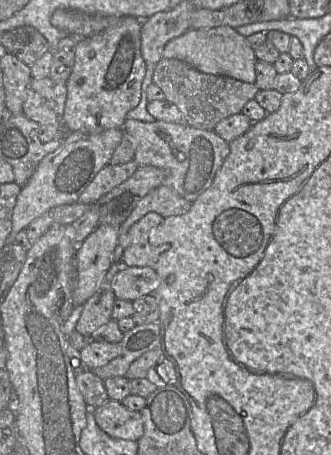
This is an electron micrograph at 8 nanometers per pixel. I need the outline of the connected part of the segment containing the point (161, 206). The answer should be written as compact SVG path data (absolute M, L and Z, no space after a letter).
M161 185L146 194L135 206L125 222L119 227L118 245L113 254L113 262L121 262L124 250L129 245L131 227L147 213L154 212L164 217L185 214L192 202L181 197L170 187Z

